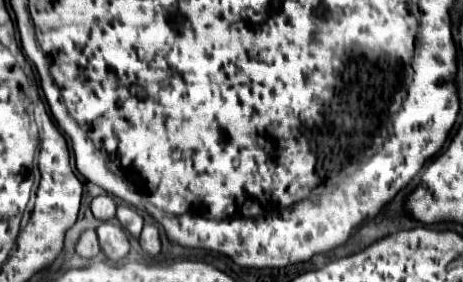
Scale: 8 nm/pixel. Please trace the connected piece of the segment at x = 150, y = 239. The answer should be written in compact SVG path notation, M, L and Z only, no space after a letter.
M147 224L147 226L143 228L139 242L141 242L141 248L143 248L147 254L159 254L159 250L161 250L159 230L157 230L155 226L151 226L151 224Z

